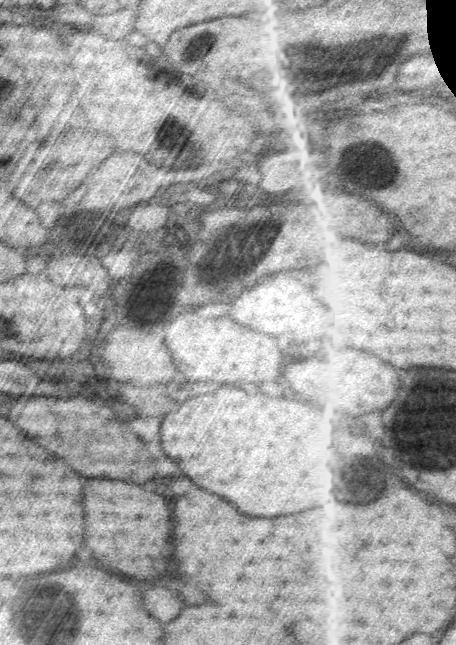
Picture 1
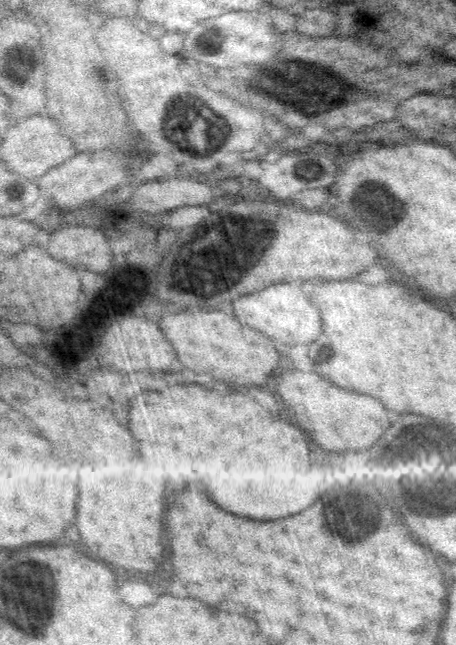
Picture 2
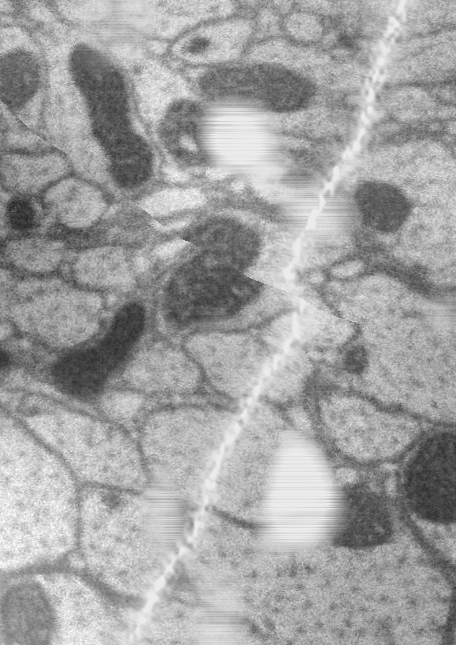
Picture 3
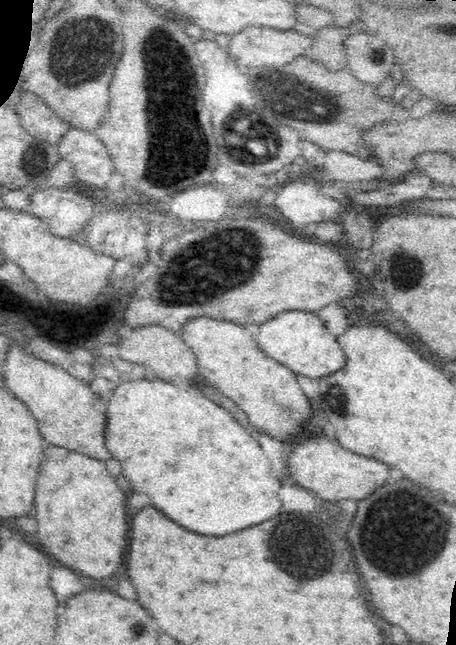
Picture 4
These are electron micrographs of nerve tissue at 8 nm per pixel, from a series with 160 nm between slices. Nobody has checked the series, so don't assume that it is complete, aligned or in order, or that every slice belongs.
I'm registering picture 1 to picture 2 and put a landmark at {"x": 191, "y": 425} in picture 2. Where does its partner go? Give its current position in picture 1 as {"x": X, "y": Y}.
{"x": 217, "y": 439}

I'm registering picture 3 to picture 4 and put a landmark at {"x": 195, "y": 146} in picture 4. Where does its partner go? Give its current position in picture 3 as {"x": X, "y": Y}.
{"x": 144, "y": 159}

